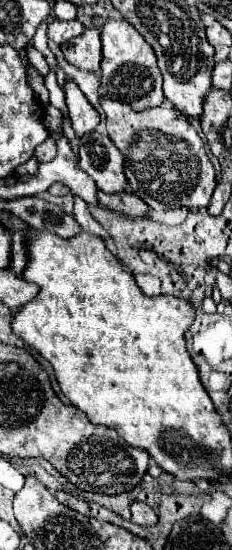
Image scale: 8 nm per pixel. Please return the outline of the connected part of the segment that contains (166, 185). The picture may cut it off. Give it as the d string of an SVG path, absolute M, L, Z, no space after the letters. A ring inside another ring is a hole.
M102 96L100 104L106 112L108 136L124 156L124 172L138 198L142 198L152 210L208 206L216 188L214 166L208 160L202 138L184 114L164 106L136 112L130 104L110 100L108 96Z

